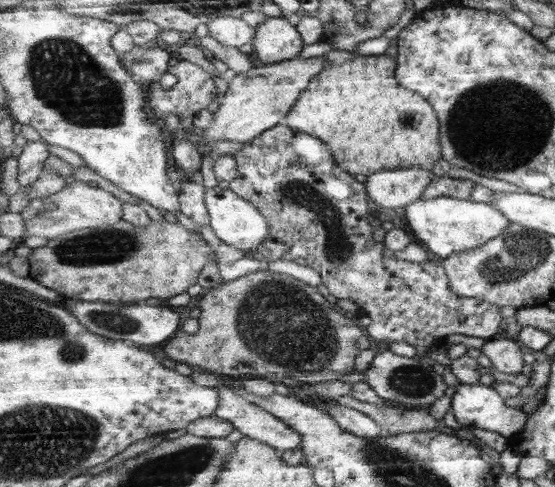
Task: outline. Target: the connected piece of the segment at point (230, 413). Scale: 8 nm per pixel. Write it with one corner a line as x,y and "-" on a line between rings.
220,382
217,385
217,390
221,394
220,409
217,415
221,419
229,421
241,434
251,437
253,440
260,440
275,447
279,453
285,453
288,450
295,450
301,448
303,444
303,437
295,430
287,426
281,419
275,417
261,407
255,406
255,403
247,401
245,397
237,395
231,387
225,385
225,382

